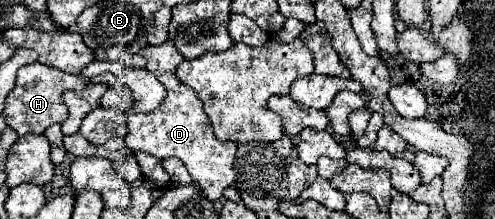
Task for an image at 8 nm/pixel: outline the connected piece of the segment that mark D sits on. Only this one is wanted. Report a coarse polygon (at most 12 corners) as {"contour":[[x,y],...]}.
{"contour":[[167,40],[141,56],[167,90],[129,112],[127,146],[177,156],[217,202],[235,180],[237,144],[215,140],[197,94],[175,76]]}

